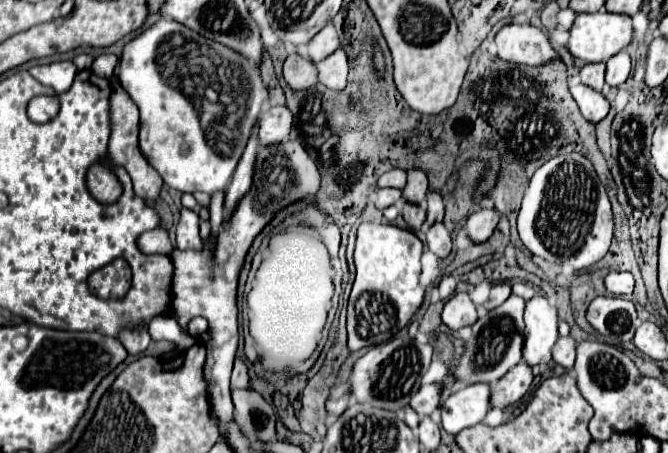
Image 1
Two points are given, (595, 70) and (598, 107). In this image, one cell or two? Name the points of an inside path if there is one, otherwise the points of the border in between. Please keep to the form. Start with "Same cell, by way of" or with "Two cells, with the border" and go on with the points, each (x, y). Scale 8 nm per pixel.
Two cells, with the border (578, 80), (587, 85), (587, 87), (591, 87), (591, 89), (595, 89), (595, 91), (601, 92)

